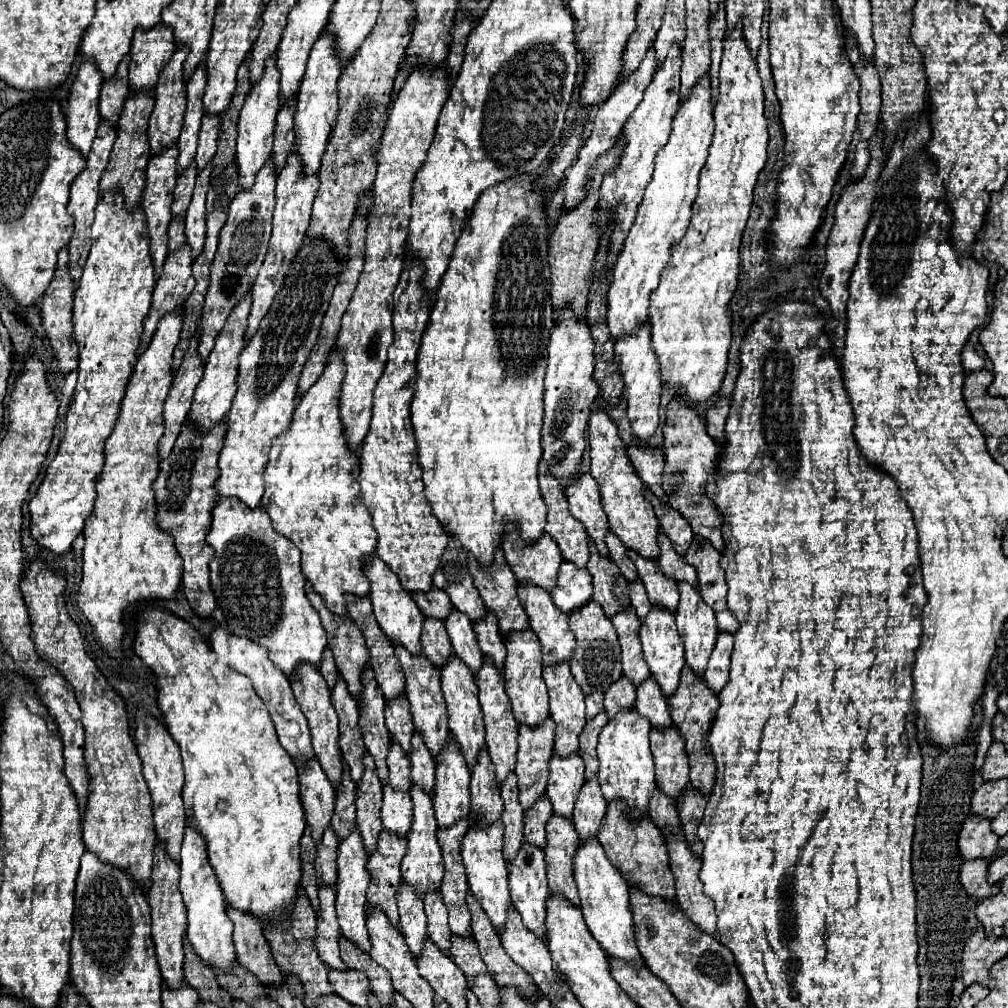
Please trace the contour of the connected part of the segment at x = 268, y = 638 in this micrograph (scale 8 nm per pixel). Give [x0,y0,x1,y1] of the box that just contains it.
[207,497,327,675]

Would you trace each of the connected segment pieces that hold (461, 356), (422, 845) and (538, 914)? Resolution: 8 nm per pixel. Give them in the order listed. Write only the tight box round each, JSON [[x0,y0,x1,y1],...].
[[411,173,553,567],[401,783,443,897],[509,843,549,939]]

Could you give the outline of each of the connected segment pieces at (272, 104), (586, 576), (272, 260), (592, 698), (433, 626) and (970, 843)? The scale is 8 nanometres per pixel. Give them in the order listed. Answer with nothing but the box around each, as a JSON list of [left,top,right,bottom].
[[237,55,279,189],[551,561,593,613],[245,151,319,341],[585,691,603,719],[421,617,453,667],[959,815,999,859]]

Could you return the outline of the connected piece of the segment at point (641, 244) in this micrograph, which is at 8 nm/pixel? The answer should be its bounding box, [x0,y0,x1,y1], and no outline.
[607,75,713,339]

